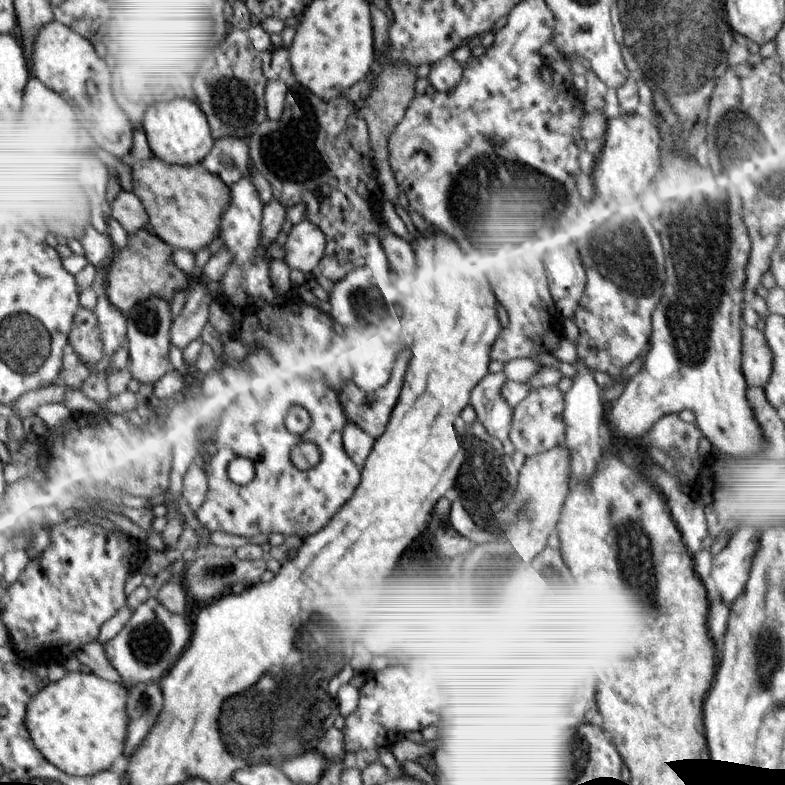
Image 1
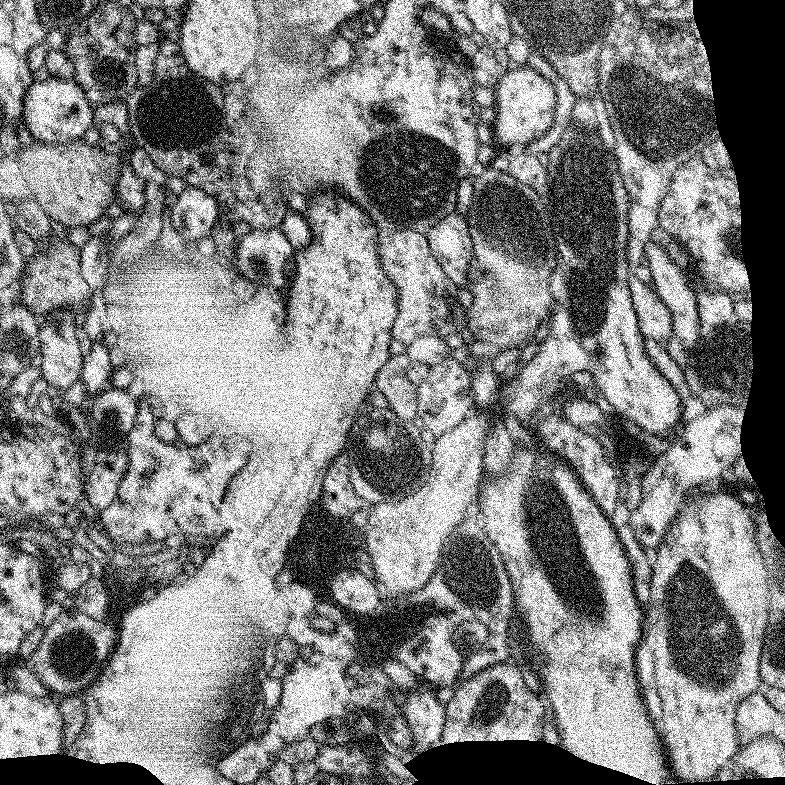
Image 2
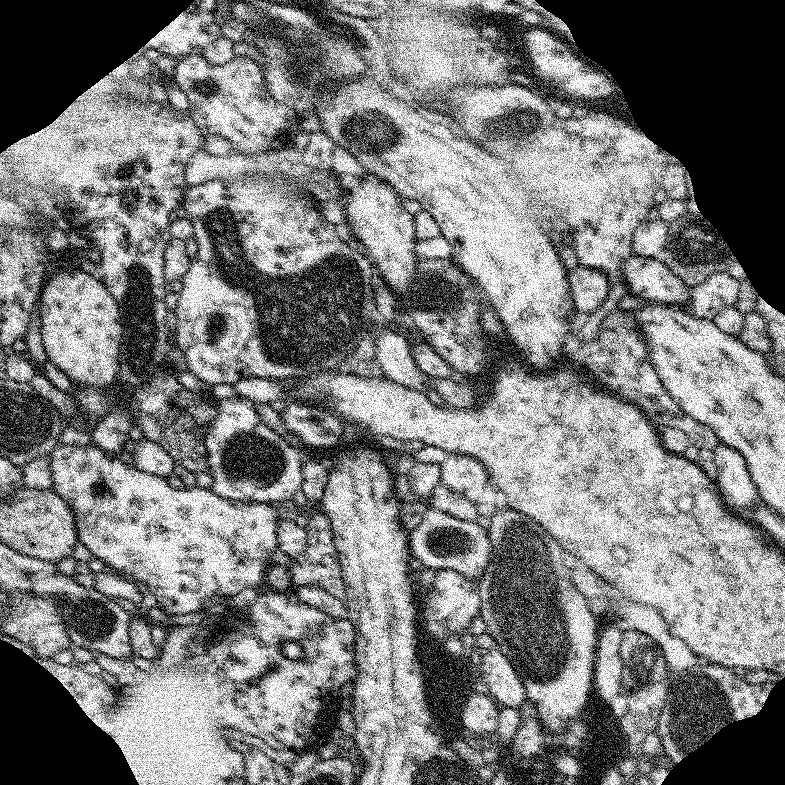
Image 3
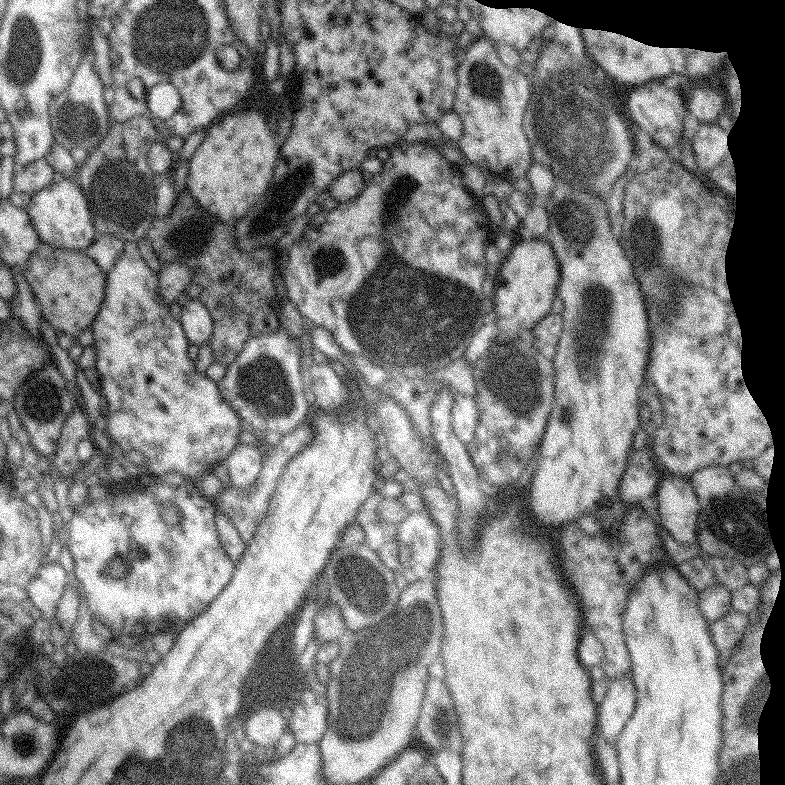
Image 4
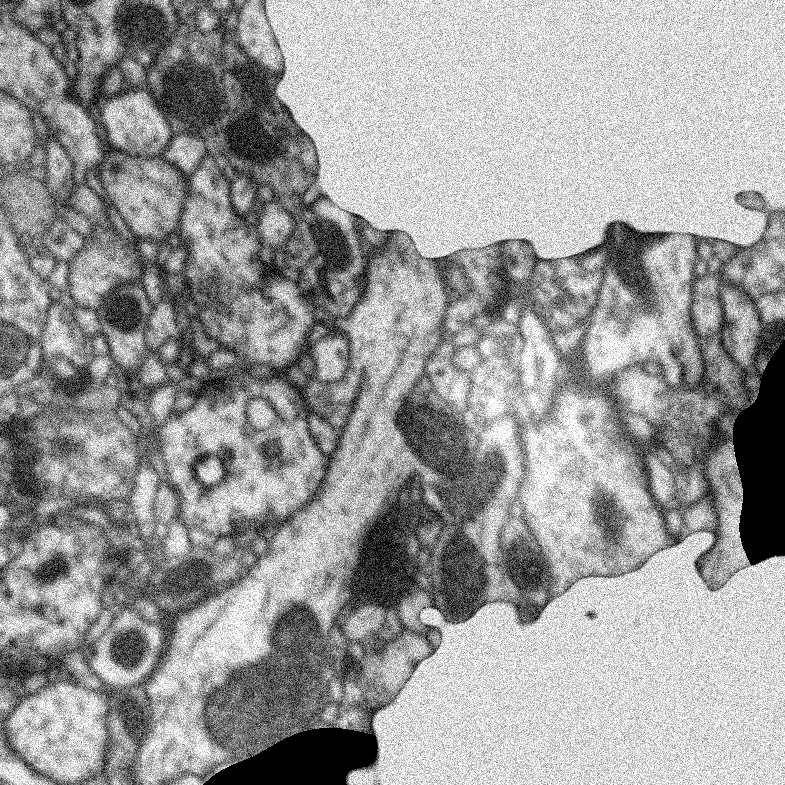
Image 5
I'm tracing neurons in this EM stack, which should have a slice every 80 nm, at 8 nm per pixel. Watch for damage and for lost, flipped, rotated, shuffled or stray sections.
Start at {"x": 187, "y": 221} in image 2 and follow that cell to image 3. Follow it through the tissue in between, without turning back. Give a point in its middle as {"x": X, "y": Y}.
{"x": 149, "y": 456}

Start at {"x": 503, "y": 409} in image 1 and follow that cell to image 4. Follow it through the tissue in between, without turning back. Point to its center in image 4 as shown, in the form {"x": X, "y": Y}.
{"x": 382, "y": 537}

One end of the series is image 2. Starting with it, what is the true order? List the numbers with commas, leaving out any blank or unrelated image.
2, 1, 5, 4, 3

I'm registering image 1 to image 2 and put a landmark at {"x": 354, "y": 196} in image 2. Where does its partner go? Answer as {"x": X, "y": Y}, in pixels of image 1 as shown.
{"x": 454, "y": 221}

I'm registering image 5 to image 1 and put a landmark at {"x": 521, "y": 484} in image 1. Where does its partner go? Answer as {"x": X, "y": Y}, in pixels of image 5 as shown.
{"x": 488, "y": 451}

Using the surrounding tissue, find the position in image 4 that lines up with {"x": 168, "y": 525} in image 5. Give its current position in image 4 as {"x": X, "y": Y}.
{"x": 75, "y": 621}

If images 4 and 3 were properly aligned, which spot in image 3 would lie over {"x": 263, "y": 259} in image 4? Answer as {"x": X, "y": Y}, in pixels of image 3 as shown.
{"x": 167, "y": 368}

